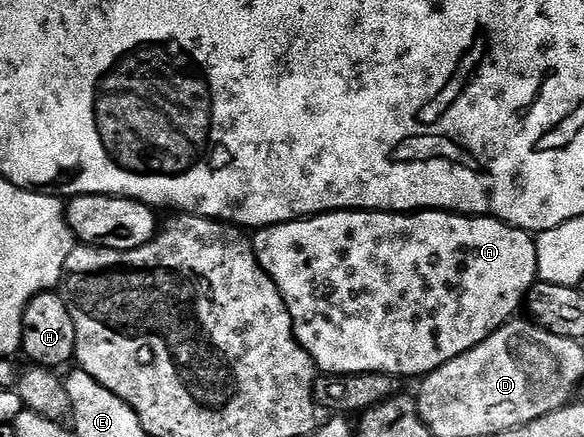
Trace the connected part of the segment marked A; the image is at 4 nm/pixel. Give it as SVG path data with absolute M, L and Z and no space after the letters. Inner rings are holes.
M326 212L323 216L310 216L304 220L292 220L286 224L272 224L269 228L262 228L256 233L257 237L252 237L251 243L253 253L259 262L259 266L271 278L271 282L275 282L275 286L279 290L279 294L283 298L283 302L287 306L287 310L291 314L291 322L293 323L293 333L297 335L297 341L303 346L303 350L307 350L307 354L311 354L314 365L322 373L331 375L343 374L363 374L364 372L382 372L388 376L396 376L404 378L404 376L417 376L416 378L424 378L429 373L434 372L439 366L443 366L447 362L451 362L457 356L463 355L467 350L471 350L479 342L483 342L491 335L496 328L501 328L504 324L508 324L510 320L518 315L517 307L526 303L528 294L532 288L538 283L537 275L537 242L530 233L513 228L510 224L505 224L502 220L494 220L491 216L459 216L451 212L414 212L412 214L398 214L395 212Z

